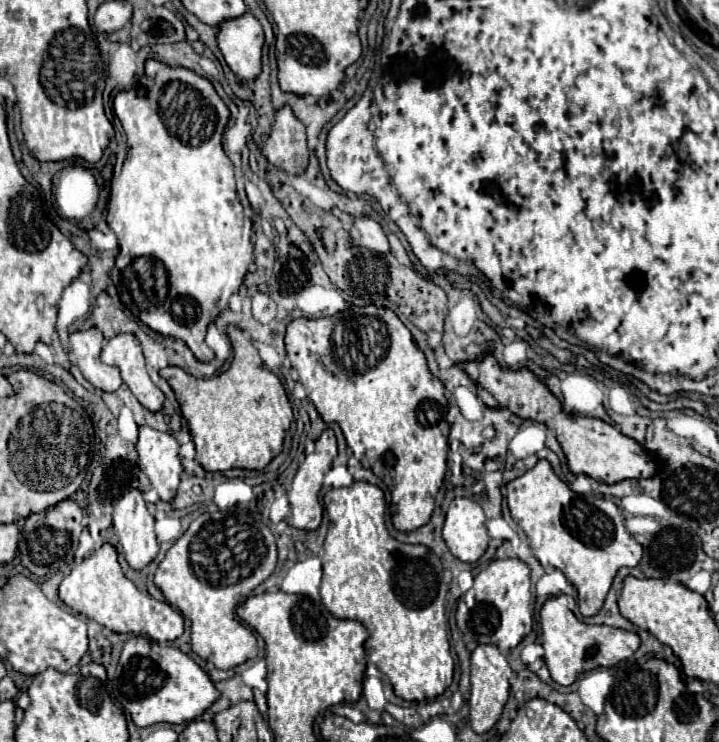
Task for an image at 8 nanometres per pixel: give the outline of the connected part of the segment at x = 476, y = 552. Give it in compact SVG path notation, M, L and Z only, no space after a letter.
M455 498L445 516L443 538L451 554L461 562L477 562L489 542L483 508L473 500Z

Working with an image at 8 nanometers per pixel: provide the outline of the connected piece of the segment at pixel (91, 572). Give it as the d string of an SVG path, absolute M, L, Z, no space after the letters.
M103 544L95 554L85 558L63 578L59 586L59 598L75 612L85 614L97 624L119 634L149 636L157 642L171 642L183 634L183 616L167 602L159 602L147 594L141 594L131 580L125 578L117 562L117 552L111 544Z

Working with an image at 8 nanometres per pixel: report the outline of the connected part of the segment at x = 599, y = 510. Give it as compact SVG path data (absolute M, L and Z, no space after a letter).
M539 460L523 476L507 484L507 504L511 518L529 538L533 556L543 566L553 566L577 588L577 602L583 616L595 616L611 582L621 566L637 566L643 548L625 530L625 518L617 504L599 496L577 496L555 476L547 460Z

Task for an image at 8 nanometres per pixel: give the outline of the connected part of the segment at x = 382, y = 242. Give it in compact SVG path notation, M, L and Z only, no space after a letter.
M371 216L355 218L351 224L351 230L349 230L349 236L351 236L353 244L359 244L373 252L389 250L389 242L387 242L387 236L385 236L381 224L377 220L373 220Z

